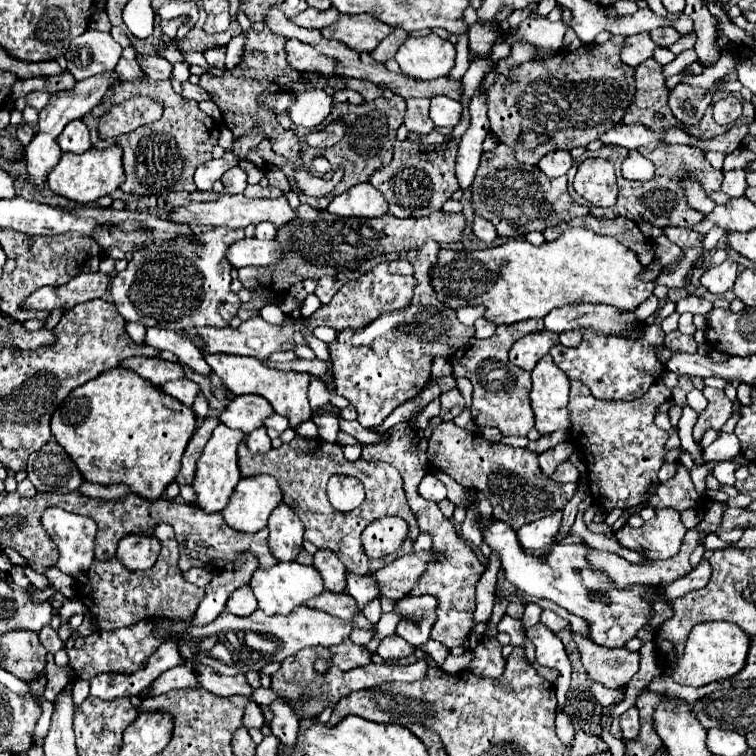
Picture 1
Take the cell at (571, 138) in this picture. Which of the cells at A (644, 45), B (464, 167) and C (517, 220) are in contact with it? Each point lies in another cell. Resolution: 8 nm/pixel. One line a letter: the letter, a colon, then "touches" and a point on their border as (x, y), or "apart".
A: touches (623, 61)
B: touches (484, 102)
C: touches (521, 162)

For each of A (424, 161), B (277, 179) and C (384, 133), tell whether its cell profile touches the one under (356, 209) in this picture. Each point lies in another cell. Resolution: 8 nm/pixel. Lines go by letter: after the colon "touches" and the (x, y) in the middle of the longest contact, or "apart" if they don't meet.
A: touches (381, 195)
B: apart
C: touches (351, 187)

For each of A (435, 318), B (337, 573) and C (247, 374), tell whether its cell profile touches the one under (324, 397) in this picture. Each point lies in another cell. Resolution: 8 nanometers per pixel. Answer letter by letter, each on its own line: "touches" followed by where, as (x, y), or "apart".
A: touches (343, 397)
B: apart
C: touches (307, 396)

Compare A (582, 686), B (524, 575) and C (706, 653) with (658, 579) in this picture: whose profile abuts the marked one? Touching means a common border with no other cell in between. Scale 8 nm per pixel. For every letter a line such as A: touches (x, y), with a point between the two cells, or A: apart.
A: apart
B: touches (609, 576)
C: apart

